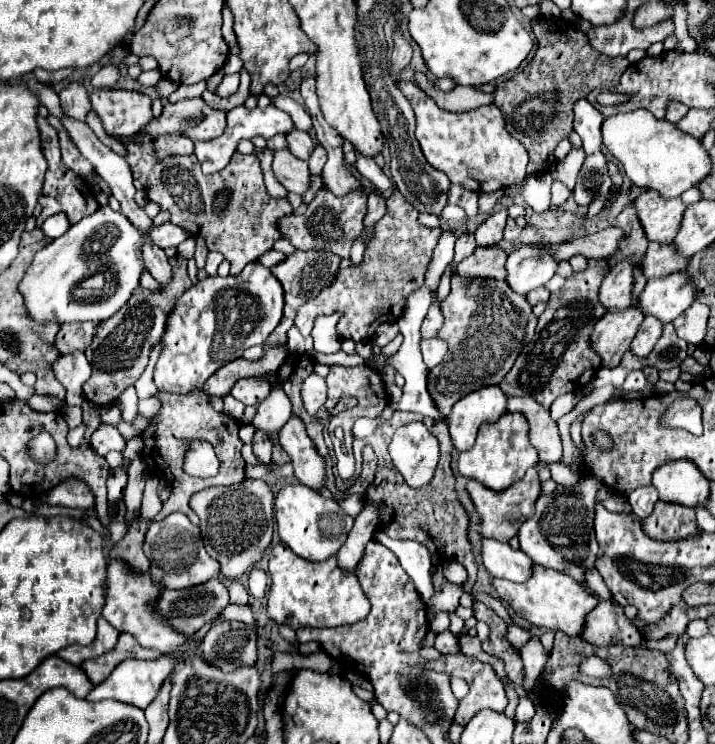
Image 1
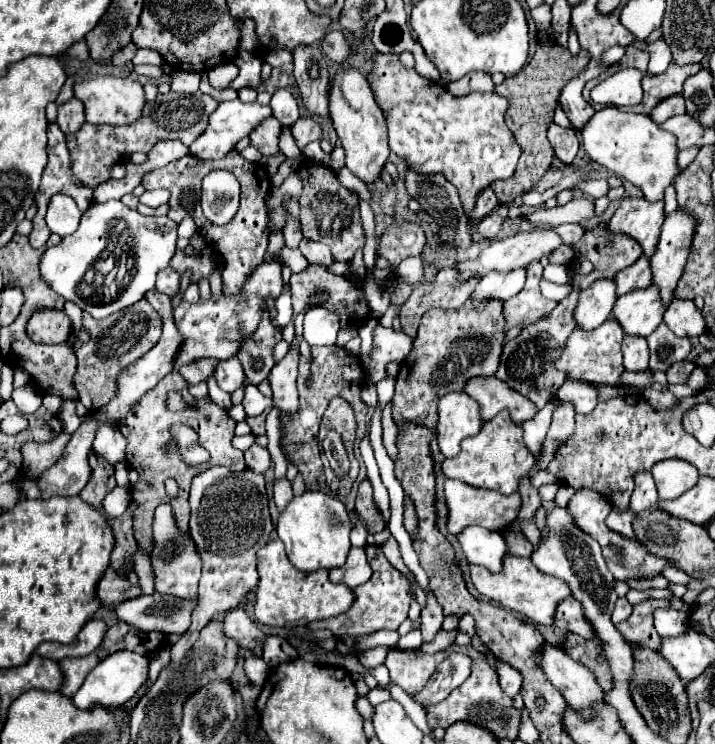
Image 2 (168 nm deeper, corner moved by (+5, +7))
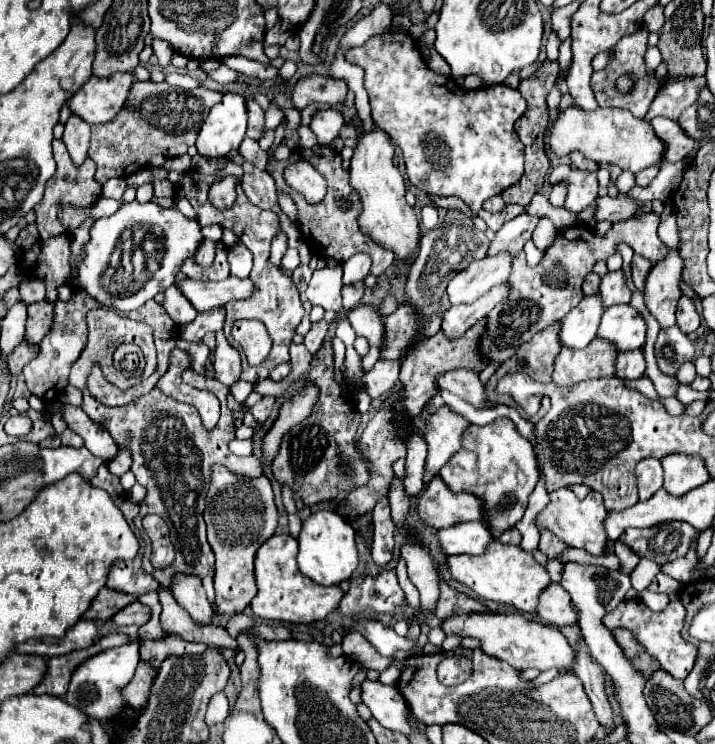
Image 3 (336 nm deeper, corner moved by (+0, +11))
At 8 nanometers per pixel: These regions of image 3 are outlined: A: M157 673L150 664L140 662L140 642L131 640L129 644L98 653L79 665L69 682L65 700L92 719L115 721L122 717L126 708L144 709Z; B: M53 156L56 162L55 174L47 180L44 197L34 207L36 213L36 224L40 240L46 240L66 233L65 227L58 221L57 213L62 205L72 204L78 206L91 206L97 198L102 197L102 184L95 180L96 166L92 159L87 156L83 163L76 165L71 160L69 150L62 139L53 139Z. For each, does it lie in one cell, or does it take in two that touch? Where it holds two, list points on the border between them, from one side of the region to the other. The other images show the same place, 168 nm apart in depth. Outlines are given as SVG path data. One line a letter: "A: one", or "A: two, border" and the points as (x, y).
A: two, border (140, 662), (136, 666), (131, 680), (123, 689), (126, 707)
B: one

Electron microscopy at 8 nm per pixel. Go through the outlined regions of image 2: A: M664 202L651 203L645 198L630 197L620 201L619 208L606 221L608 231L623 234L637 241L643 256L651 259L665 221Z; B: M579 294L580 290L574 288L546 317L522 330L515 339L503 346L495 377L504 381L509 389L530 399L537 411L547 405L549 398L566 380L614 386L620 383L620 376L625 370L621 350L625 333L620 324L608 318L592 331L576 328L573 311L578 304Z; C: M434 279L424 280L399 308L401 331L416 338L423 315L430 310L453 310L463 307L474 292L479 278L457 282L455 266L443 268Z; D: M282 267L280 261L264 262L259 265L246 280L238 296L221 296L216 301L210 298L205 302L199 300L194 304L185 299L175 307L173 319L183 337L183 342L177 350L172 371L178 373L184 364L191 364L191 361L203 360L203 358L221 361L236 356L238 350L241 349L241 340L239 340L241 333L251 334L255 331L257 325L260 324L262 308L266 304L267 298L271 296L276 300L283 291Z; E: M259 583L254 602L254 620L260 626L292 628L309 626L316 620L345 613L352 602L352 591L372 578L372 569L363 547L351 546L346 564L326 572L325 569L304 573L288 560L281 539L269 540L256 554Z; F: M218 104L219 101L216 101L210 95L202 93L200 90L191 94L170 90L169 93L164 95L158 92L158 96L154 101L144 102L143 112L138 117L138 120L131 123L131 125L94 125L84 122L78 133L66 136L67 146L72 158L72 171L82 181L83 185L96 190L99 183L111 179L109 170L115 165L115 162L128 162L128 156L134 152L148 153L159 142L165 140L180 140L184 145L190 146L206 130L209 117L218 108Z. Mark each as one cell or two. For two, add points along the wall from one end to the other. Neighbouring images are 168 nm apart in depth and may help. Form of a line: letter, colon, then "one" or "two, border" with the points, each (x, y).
A: one
B: two, border (576, 328), (567, 337), (554, 362), (554, 366), (569, 378)
C: one
D: one
E: two, border (329, 572), (328, 577), (333, 582), (345, 584), (353, 589)
F: one

